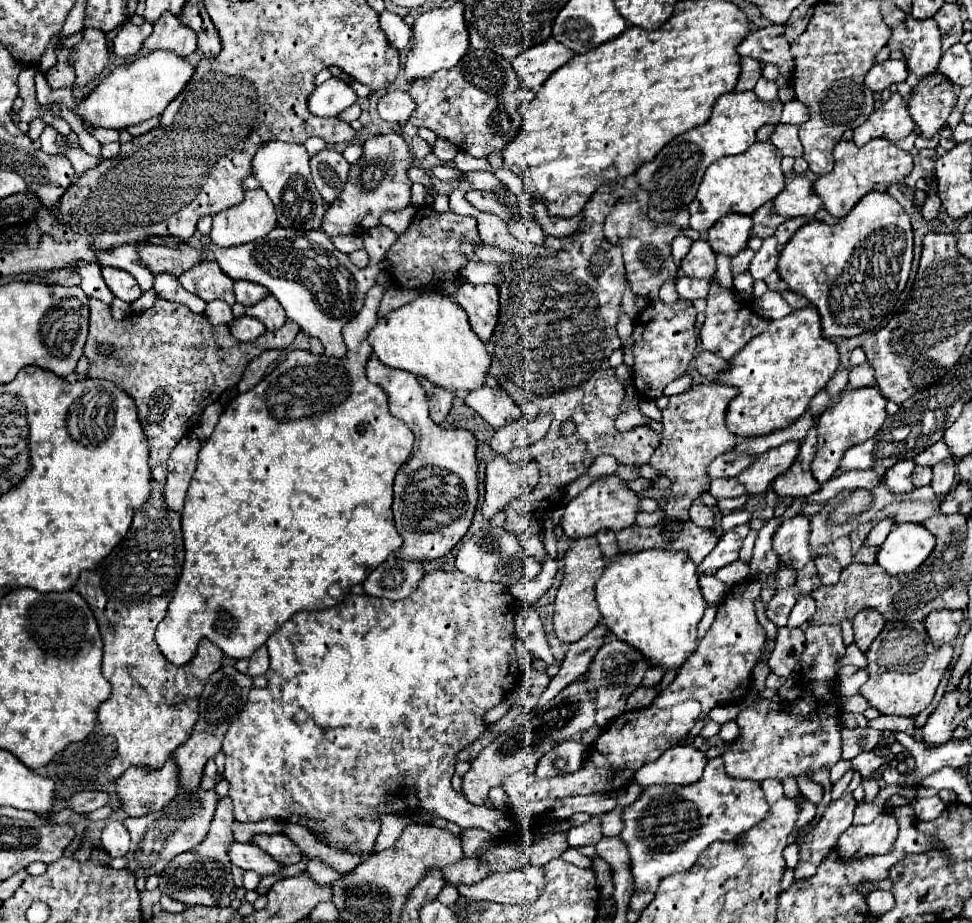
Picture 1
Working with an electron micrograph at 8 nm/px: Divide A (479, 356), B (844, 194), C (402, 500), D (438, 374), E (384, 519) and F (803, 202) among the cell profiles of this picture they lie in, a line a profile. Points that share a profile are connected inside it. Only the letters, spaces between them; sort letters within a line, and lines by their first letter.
A D
B
C
E
F

